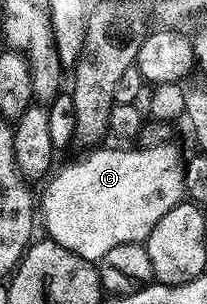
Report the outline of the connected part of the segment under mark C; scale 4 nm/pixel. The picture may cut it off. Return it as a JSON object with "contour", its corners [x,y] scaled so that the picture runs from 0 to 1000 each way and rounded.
{"contour":[[[483,477],[459,490],[411,493],[401,507],[391,507],[406,510],[391,523],[348,523],[314,549],[275,546],[266,559],[246,566],[227,599],[208,605],[208,612],[217,609],[213,658],[198,651],[184,668],[188,691],[203,697],[203,734],[213,720],[213,747],[232,757],[217,760],[227,783],[251,786],[280,806],[300,806],[319,819],[338,819],[377,845],[396,845],[430,859],[478,859],[498,852],[512,832],[531,832],[531,819],[551,819],[570,806],[696,799],[715,783],[715,770],[744,753],[744,740],[763,740],[763,727],[783,727],[783,714],[802,714],[802,701],[821,701],[821,688],[841,688],[841,674],[860,674],[899,641],[879,536],[865,536],[865,530],[850,526],[845,510],[821,500],[821,490],[763,484],[725,487],[715,493],[652,490],[657,497],[594,497],[580,484],[522,480],[527,477]]]}

